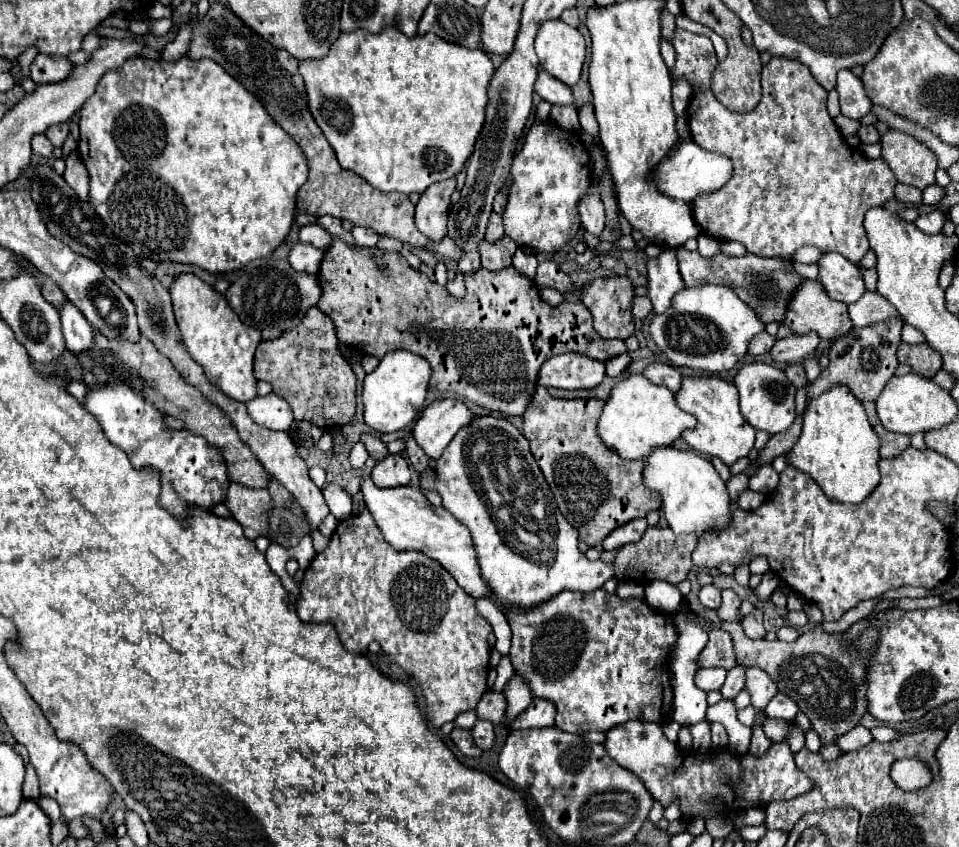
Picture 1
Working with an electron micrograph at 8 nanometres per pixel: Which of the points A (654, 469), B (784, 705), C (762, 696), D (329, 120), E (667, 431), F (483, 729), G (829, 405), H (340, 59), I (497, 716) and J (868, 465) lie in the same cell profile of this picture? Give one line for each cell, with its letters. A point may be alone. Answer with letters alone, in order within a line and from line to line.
A
B
C
D H
E
F
G J
I

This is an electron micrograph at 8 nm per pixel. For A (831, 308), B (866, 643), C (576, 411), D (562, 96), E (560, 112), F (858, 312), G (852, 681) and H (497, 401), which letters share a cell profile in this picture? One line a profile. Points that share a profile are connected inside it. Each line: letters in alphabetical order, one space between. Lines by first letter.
A
B G
C
D
E
F
H

